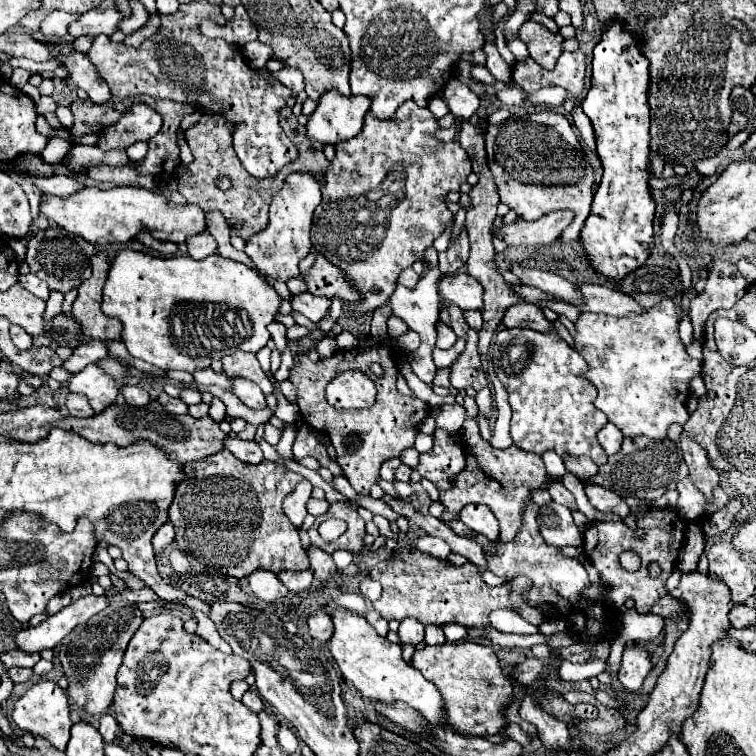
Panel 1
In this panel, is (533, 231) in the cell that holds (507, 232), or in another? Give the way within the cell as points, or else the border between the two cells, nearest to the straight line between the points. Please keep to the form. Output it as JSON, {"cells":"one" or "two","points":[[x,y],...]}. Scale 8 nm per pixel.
{"cells":"one","points":[[520,230]]}

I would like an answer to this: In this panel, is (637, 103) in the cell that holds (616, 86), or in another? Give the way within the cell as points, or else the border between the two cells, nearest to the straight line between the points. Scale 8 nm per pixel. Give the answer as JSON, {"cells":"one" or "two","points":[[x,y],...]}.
{"cells":"one","points":[[629,93]]}

